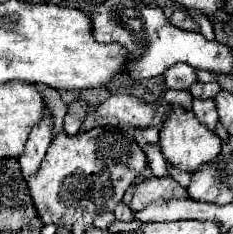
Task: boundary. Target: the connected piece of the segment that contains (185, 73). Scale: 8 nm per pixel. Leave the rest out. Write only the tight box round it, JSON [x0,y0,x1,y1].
[164,64,196,90]

